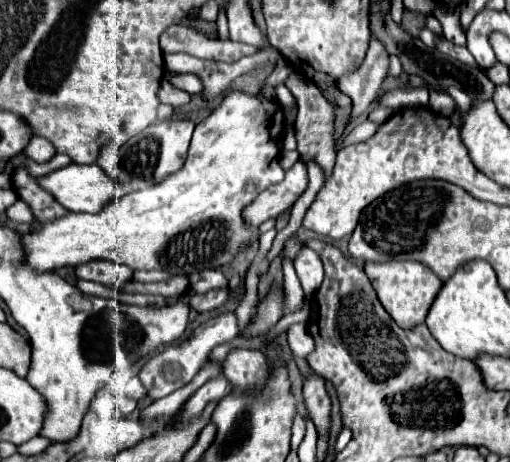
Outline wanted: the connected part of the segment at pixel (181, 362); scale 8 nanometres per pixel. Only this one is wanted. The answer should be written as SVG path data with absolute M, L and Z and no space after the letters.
M222 312L222 314L214 316L214 318L210 318L208 322L204 322L202 326L198 326L194 330L194 334L190 338L186 338L182 344L168 346L166 350L162 350L154 358L150 358L144 364L142 372L140 372L142 374L142 384L144 384L146 392L148 392L148 396L152 400L158 400L158 398L164 398L164 396L172 394L174 390L182 388L184 384L188 384L196 376L200 366L204 366L204 360L206 360L208 352L218 344L234 340L238 334L240 334L240 330L238 330L236 314L234 312Z

